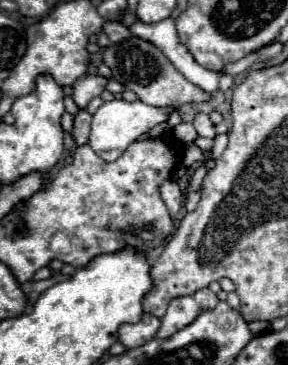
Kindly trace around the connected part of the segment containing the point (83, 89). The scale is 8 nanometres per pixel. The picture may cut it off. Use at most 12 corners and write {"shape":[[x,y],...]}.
{"shape":[[84,75],[72,85],[72,99],[86,107],[104,91],[106,79]]}

